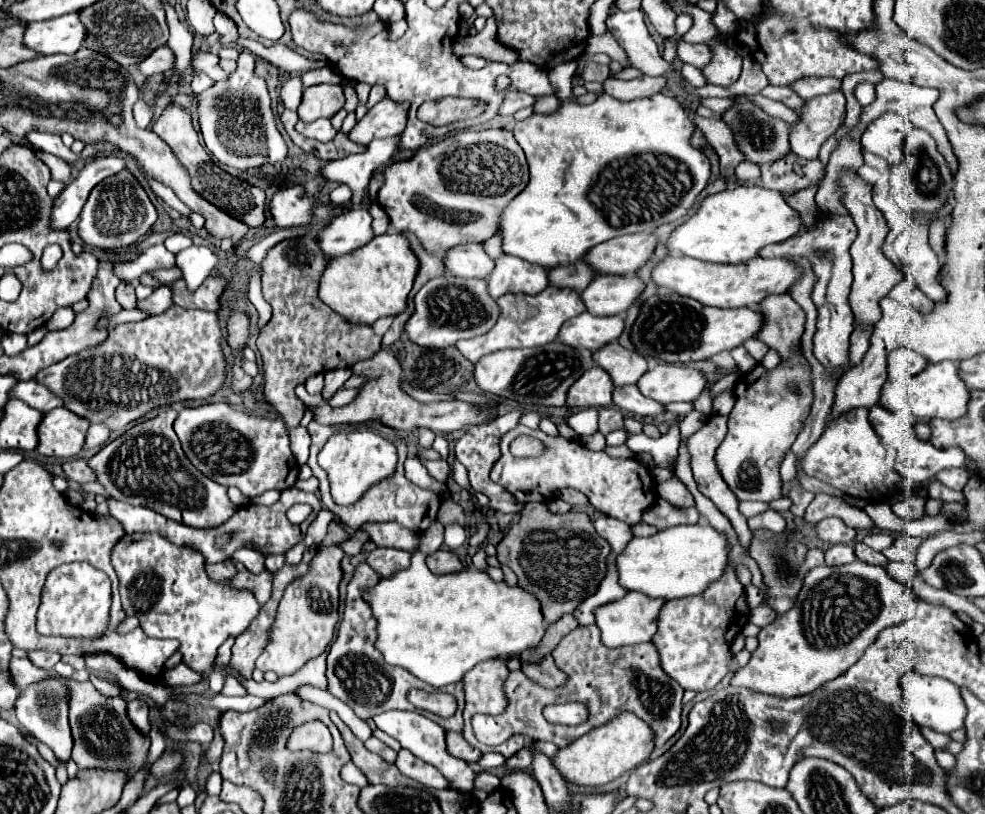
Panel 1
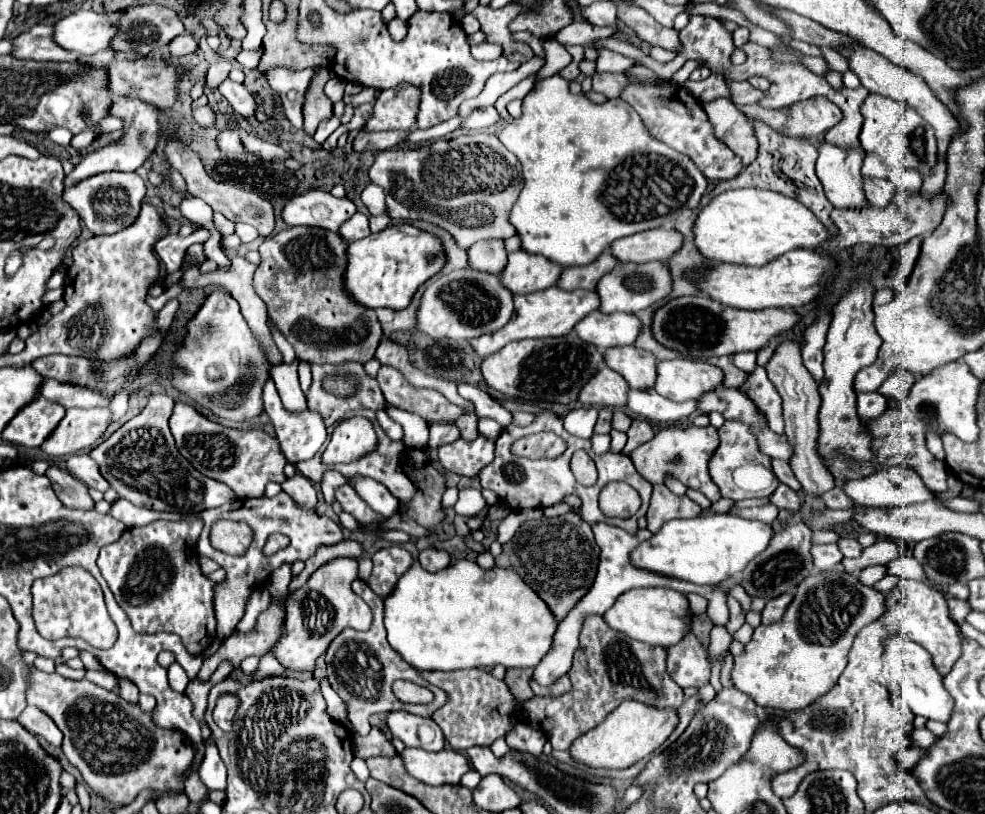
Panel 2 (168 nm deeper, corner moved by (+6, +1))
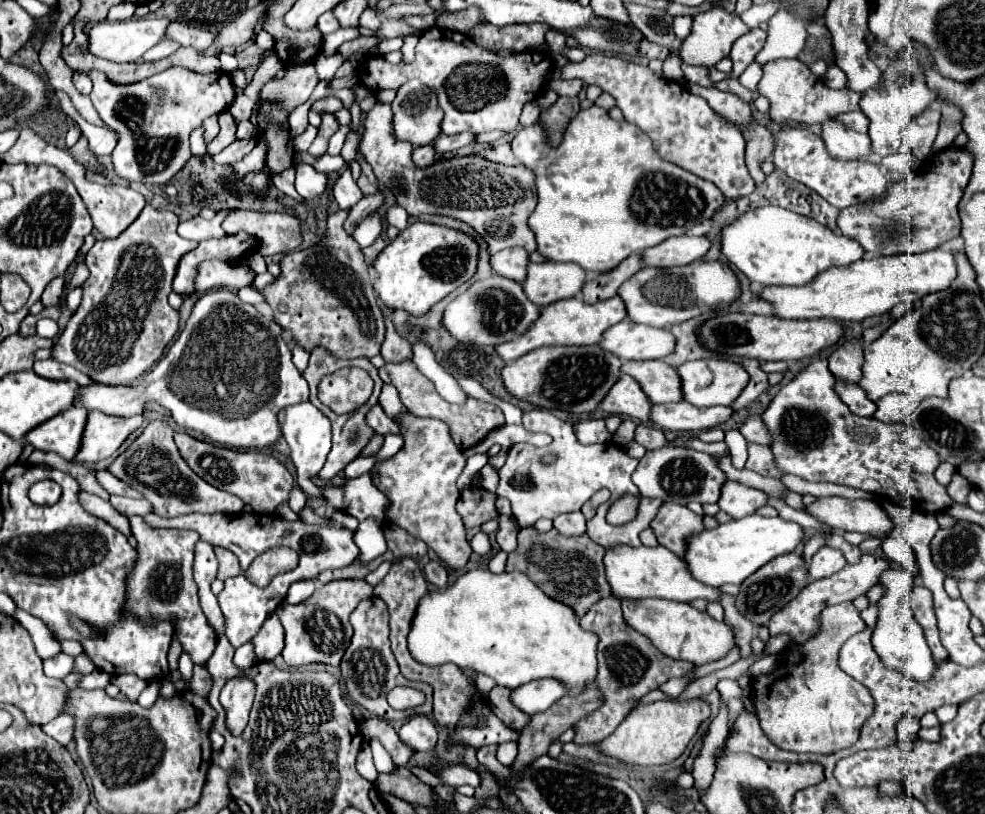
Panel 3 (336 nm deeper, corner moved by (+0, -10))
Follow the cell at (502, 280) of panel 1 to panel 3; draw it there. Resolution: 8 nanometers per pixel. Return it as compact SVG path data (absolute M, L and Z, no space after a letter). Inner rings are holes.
M529 263L527 277L521 283L529 301L543 307L559 299L577 297L585 283L585 271L575 263Z

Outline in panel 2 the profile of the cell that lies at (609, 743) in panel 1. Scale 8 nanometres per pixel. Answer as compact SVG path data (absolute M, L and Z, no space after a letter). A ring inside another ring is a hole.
M625 700L599 726L585 732L569 748L571 756L591 768L629 768L657 750L679 724L675 708L655 708L637 700Z

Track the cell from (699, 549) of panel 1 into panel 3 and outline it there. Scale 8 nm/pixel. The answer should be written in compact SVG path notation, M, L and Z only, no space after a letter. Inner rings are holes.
M753 513L719 525L717 529L703 529L703 533L695 533L695 537L687 539L685 555L681 559L689 573L709 587L721 587L725 583L741 585L749 575L777 555L795 551L799 543L803 543L803 529L797 523L783 521L781 517L759 517Z

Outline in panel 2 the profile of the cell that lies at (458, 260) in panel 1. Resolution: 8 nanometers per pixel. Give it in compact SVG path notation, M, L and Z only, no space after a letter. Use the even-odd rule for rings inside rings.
M481 240L473 244L469 250L469 266L475 270L485 270L499 274L499 270L507 264L507 250L503 240Z

